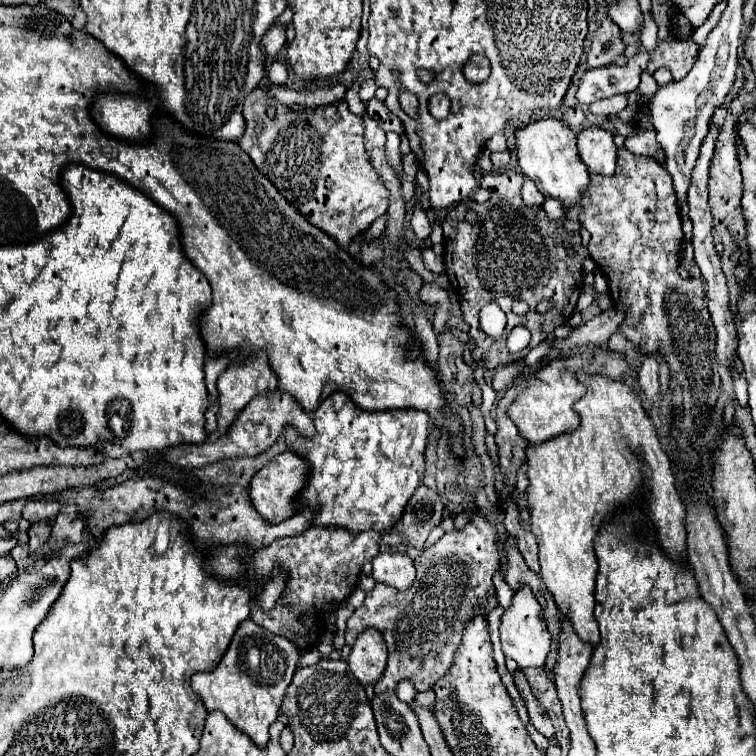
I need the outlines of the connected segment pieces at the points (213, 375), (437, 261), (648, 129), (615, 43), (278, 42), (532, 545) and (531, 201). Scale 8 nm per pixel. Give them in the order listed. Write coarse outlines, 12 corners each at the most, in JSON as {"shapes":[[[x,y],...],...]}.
{"shapes":[[[230,354],[206,360],[206,386],[218,398],[216,380],[232,360]],[[422,248],[426,268],[444,272],[442,258],[432,248]],[[638,112],[638,132],[624,146],[634,154],[664,160],[664,150],[654,138],[650,114]],[[604,20],[592,40],[590,68],[614,64],[624,54],[622,32]],[[272,26],[260,40],[270,60],[286,42],[284,26]],[[520,532],[518,550],[528,568],[540,572],[538,540],[532,532]],[[530,178],[524,180],[522,200],[528,206],[542,206],[544,196]]]}

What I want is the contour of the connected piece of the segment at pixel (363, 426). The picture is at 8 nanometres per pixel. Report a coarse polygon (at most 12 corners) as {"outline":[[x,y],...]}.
{"outline":[[344,392],[284,430],[312,526],[388,532],[420,486],[430,416]]}

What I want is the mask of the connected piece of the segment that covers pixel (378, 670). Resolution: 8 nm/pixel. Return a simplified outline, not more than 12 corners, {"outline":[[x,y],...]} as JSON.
{"outline":[[374,628],[356,638],[348,668],[362,686],[380,680],[386,644]]}

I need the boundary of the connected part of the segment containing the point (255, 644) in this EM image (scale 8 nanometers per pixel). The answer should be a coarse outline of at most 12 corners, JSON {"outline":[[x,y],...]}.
{"outline":[[248,618],[192,690],[264,748],[296,644]]}

